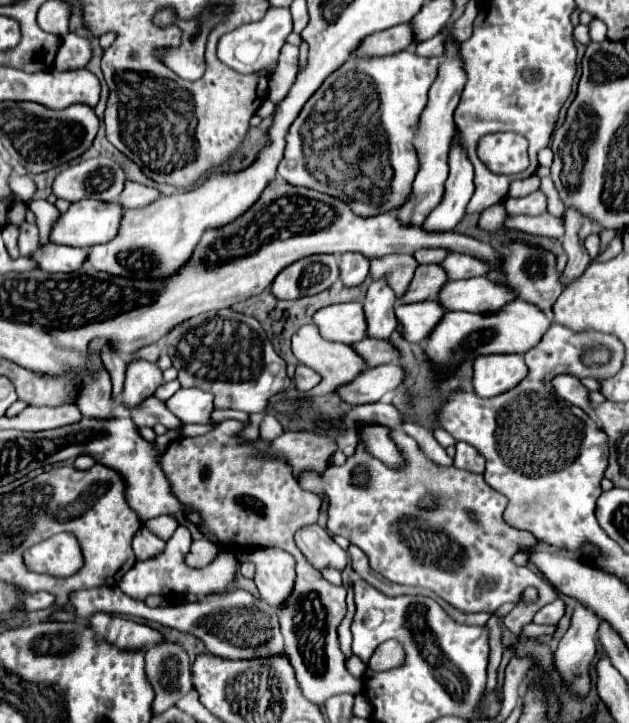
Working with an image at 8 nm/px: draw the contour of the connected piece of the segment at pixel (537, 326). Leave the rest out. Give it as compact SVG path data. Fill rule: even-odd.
M517 298L493 314L471 314L471 312L447 312L441 322L431 330L423 344L423 352L433 366L435 378L443 380L453 374L465 360L487 354L525 354L531 350L547 332L551 320L537 310L533 304Z

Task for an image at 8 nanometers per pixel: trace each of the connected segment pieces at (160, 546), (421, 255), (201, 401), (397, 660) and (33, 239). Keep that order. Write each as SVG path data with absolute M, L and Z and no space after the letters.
M141 526L133 538L133 552L135 552L137 560L149 560L149 558L161 554L161 550L165 550L165 542L161 538L157 538L155 534L151 534L145 526Z
M423 248L423 250L417 250L413 256L417 258L419 264L439 264L449 252L443 250L443 248Z
M181 388L165 404L183 424L215 424L211 418L215 410L213 394L209 392L199 388Z
M387 640L383 642L371 656L369 660L369 666L373 670L389 670L389 668L395 668L403 662L403 648L399 642L395 640Z
M21 222L19 224L19 252L21 256L29 256L39 244L39 234L37 234L37 226L31 222Z

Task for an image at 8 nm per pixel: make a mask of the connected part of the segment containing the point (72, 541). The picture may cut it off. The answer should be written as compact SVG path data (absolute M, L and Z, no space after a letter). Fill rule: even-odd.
M61 532L51 536L45 542L31 546L23 560L29 570L50 574L57 577L69 577L81 570L83 552L79 548L77 536L69 532Z

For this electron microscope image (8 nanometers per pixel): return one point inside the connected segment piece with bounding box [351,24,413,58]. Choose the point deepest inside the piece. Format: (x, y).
(386, 42)

